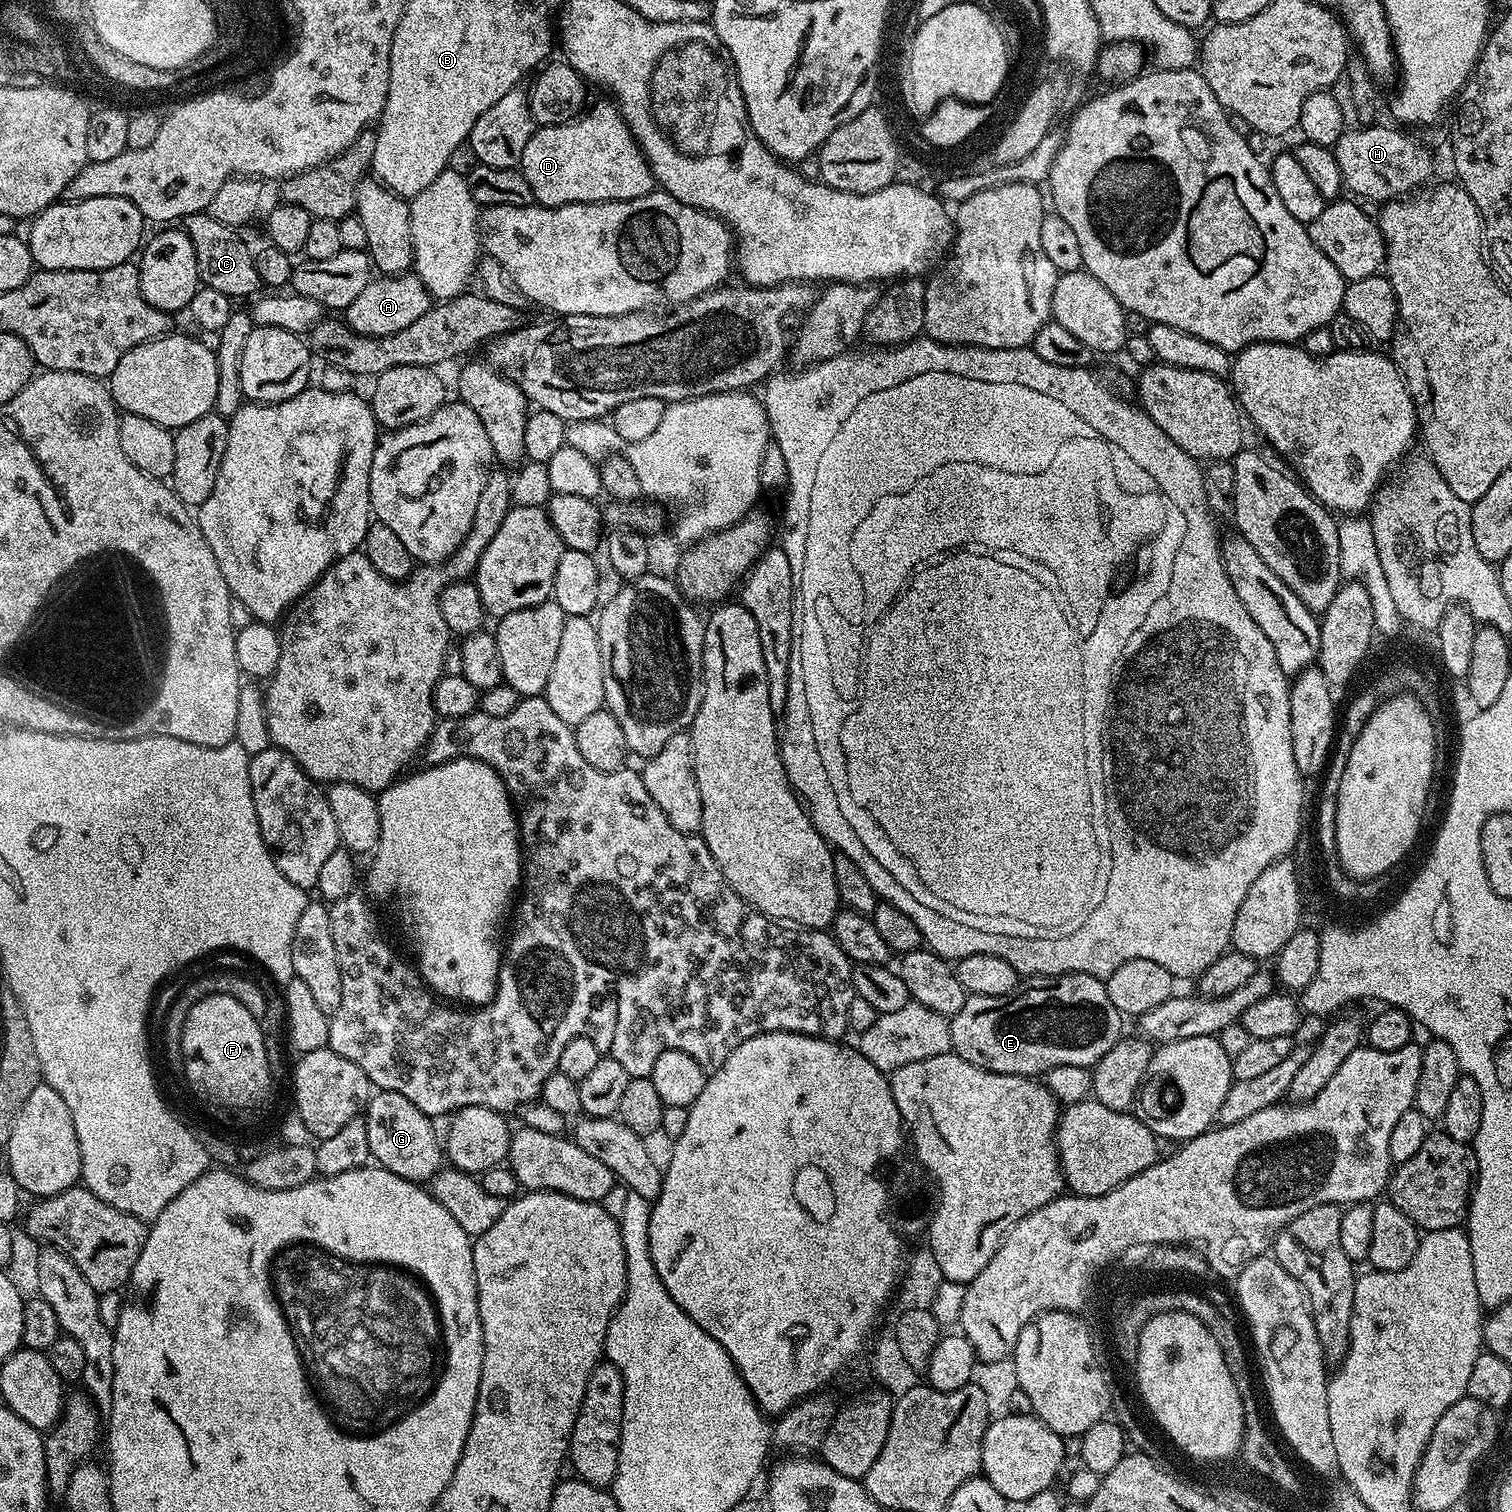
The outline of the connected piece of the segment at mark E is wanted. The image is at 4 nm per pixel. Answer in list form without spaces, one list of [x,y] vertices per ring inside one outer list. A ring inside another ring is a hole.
[[[1067,972],[1061,976],[1037,976],[1029,988],[1021,987],[1010,996],[974,996],[951,1016],[952,1049],[966,1062],[1007,1076],[1039,1077],[1056,1066],[1080,1066],[1091,1069],[1122,1039],[1120,1027],[1125,1017],[1110,1002],[1107,983],[1101,977]]]

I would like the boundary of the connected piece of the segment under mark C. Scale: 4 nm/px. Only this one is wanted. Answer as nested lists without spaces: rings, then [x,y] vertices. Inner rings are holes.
[[[207,211],[184,217],[182,227],[190,242],[194,242],[194,258],[198,262],[198,274],[203,287],[219,290],[221,294],[233,298],[251,297],[261,291],[253,249],[248,249],[247,242],[239,236],[241,233],[235,227],[218,222]]]

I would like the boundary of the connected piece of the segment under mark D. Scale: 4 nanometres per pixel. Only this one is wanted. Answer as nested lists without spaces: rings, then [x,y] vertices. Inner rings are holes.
[[[605,100],[598,101],[592,109],[589,107],[567,124],[537,127],[530,142],[526,142],[519,170],[526,182],[530,182],[532,199],[537,205],[557,208],[563,204],[633,200],[653,191],[652,168],[644,151],[632,137],[620,109],[615,103]]]

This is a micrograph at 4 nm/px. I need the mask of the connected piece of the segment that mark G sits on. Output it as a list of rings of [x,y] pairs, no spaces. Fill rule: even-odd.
[[[373,1091],[368,1097],[368,1103],[362,1113],[366,1122],[366,1135],[370,1137],[370,1154],[372,1160],[379,1167],[386,1169],[390,1174],[398,1174],[398,1178],[409,1180],[411,1184],[423,1185],[436,1177],[446,1160],[446,1153],[442,1147],[441,1137],[436,1137],[436,1128],[433,1117],[422,1114],[410,1098],[402,1098],[402,1094],[393,1092]]]

